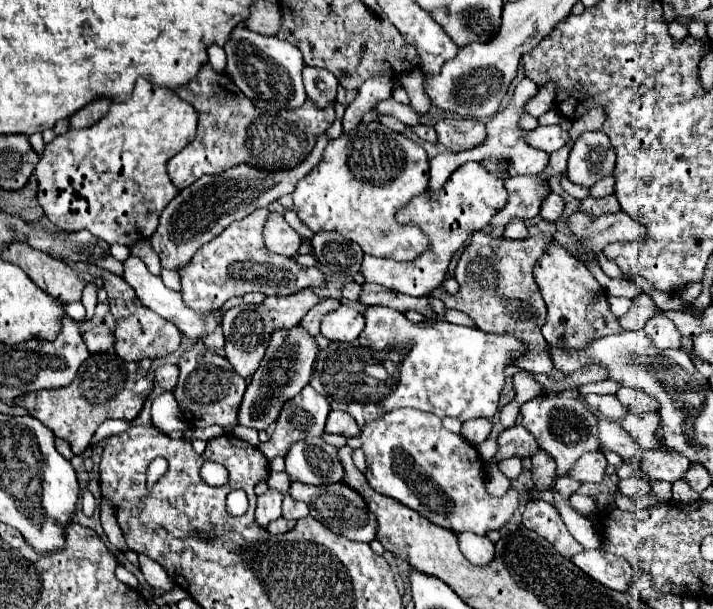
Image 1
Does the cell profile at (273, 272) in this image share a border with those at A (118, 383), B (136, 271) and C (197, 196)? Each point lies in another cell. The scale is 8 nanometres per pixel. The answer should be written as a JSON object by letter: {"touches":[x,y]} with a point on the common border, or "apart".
{"A":"apart","B":{"touches":[189,307]},"C":{"touches":[219,234]}}

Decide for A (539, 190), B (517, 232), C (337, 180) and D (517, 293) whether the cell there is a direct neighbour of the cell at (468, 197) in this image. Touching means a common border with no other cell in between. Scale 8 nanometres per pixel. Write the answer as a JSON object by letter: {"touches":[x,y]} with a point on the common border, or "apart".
{"A":{"touches":[506,199]},"B":"apart","C":{"touches":[405,225]},"D":{"touches":[473,233]}}

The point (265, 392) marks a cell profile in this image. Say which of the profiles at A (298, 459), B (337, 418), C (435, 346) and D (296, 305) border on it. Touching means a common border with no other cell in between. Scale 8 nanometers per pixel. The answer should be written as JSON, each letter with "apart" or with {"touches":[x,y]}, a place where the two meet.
{"A":"apart","B":"apart","C":{"touches":[312,366]},"D":{"touches":[268,344]}}

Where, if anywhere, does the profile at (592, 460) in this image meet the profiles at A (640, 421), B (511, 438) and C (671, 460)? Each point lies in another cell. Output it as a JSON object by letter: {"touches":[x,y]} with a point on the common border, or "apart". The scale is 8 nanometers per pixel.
{"A":"apart","B":"apart","C":"apart"}

